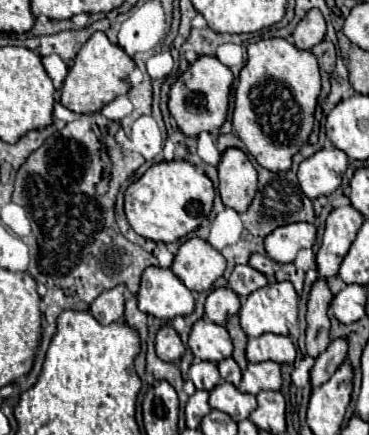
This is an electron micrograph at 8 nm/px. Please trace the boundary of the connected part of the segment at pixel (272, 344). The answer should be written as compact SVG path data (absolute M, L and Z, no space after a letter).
M259 335L259 339L249 339L247 343L247 361L277 361L277 363L293 363L295 361L295 345L287 335Z

